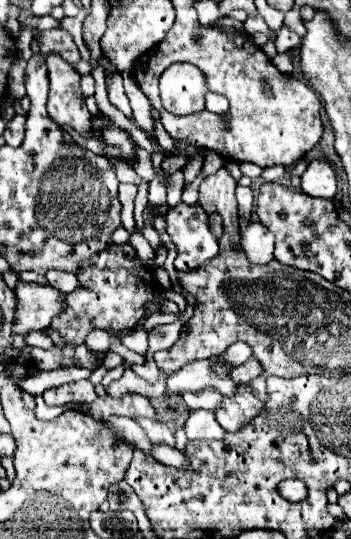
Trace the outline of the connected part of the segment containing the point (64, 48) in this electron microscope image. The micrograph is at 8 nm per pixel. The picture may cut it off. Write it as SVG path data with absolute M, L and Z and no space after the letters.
M54 28L54 30L42 30L42 32L36 32L34 38L38 40L40 44L40 52L44 56L48 56L50 52L56 52L60 54L66 62L74 64L80 60L80 52L72 40L72 36L62 30L62 28Z

